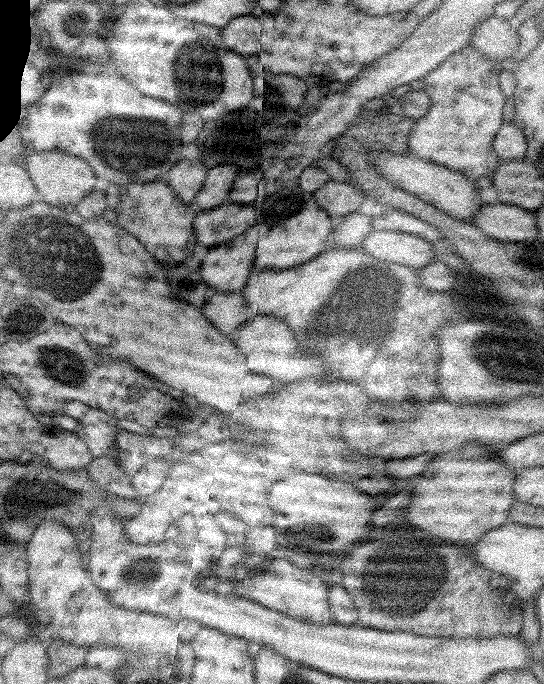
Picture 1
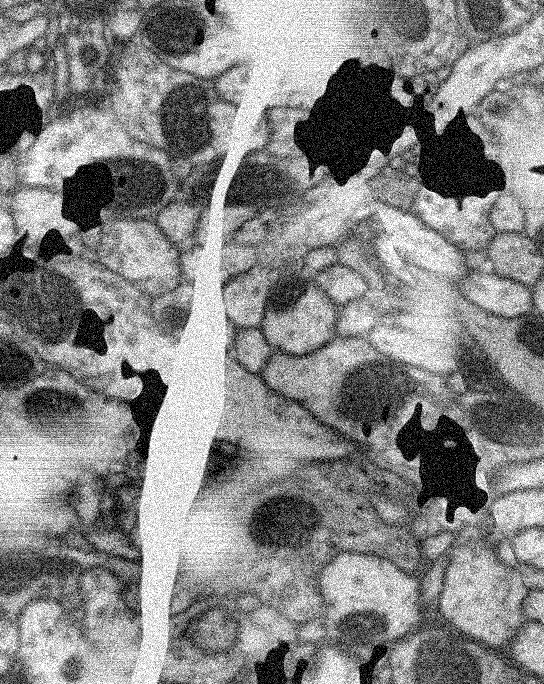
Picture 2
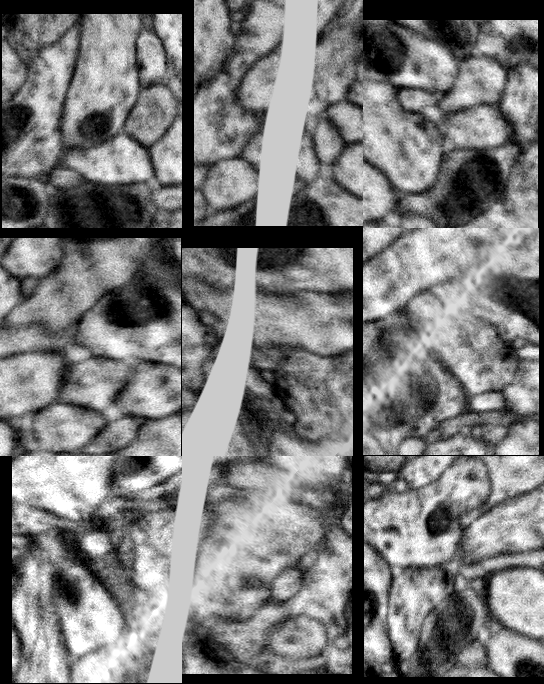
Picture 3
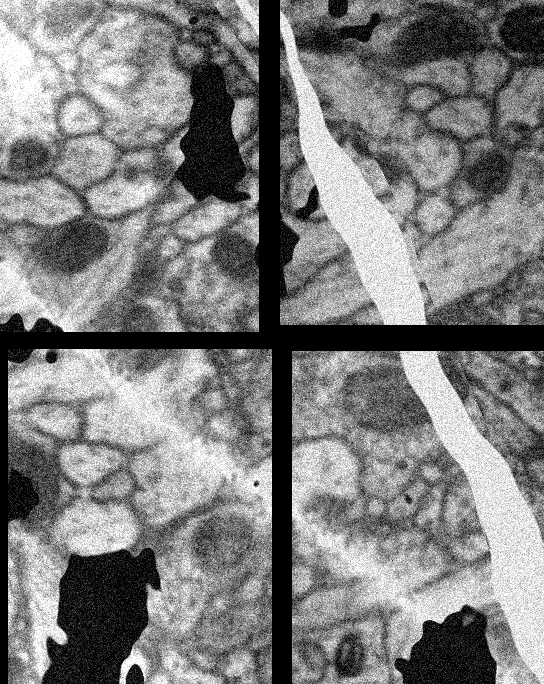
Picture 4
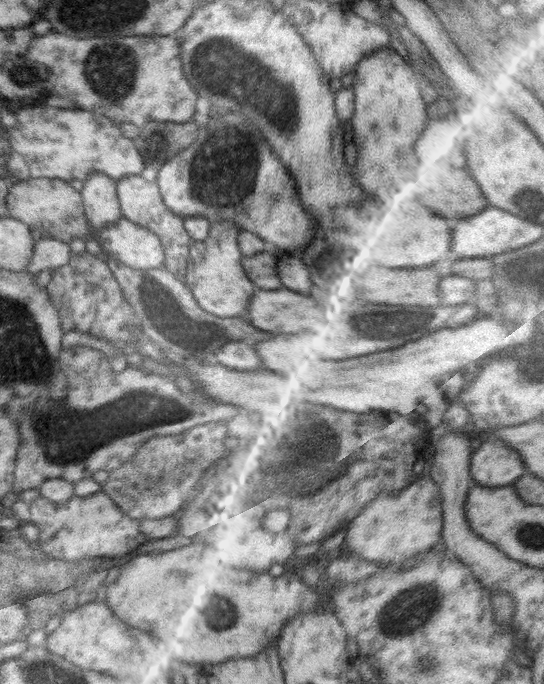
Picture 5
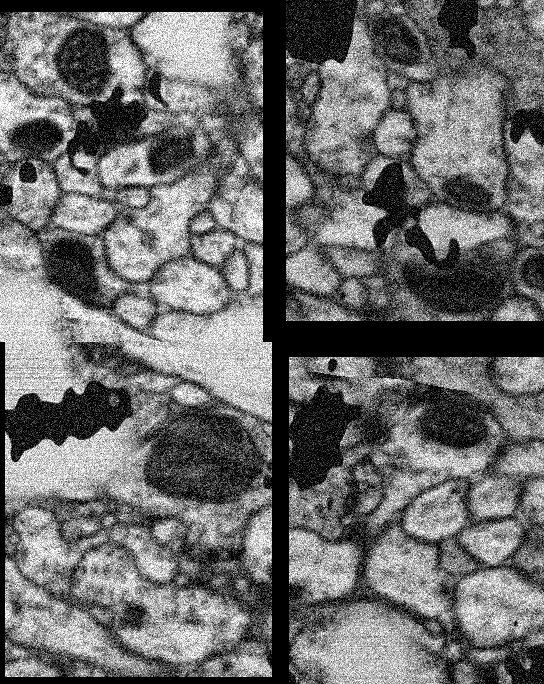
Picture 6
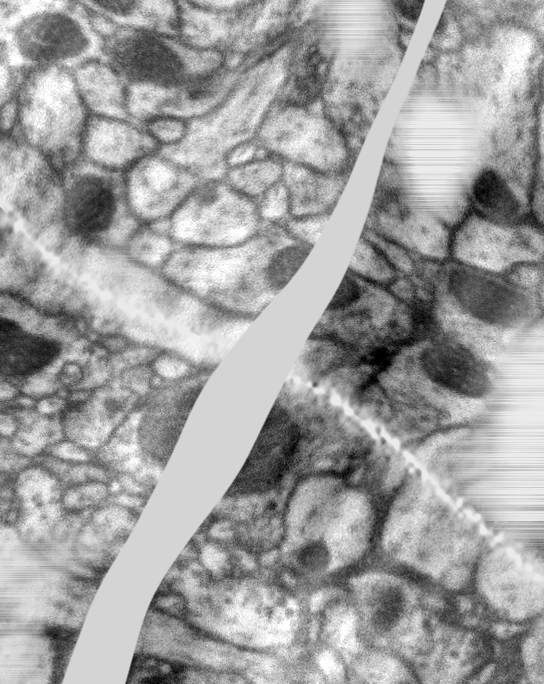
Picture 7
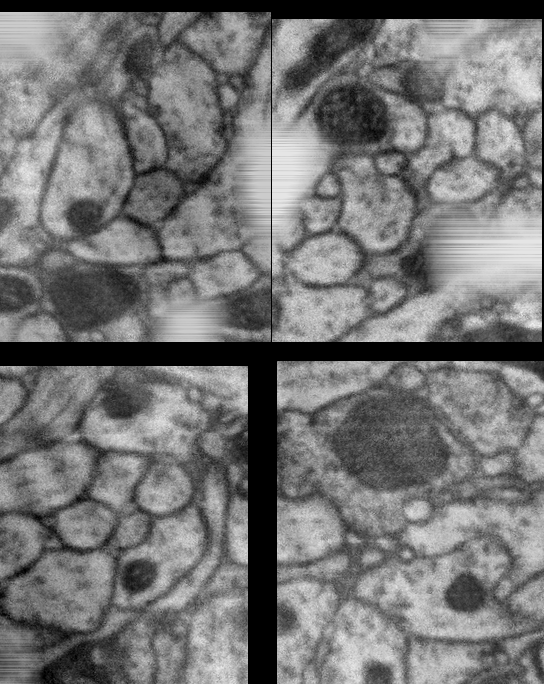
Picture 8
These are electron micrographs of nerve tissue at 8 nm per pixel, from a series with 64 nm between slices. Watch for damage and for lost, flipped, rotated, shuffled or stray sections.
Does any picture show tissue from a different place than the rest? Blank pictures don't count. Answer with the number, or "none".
none

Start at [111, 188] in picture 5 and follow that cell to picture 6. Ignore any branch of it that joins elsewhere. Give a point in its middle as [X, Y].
[29, 192]

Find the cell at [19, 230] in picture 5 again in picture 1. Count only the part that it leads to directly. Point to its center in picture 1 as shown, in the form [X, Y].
[10, 187]

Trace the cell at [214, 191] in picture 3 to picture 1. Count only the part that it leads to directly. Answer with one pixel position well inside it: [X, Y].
[403, 248]

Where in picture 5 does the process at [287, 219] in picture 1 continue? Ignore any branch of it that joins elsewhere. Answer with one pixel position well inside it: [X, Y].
[276, 312]

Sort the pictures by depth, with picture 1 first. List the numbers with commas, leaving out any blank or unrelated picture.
1, 2, 4, 7, 6, 3, 8, 5

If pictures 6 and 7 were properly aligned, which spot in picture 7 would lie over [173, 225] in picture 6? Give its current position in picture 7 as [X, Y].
[208, 159]

